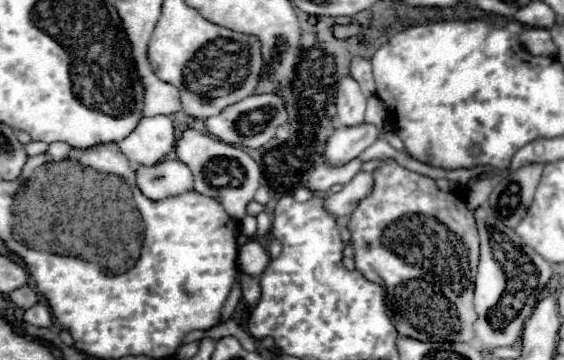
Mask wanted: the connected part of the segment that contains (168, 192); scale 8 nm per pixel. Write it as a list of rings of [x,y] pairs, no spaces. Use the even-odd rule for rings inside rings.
[[[163,159],[153,167],[137,165],[135,175],[137,175],[139,191],[153,201],[173,197],[193,189],[193,175],[189,167],[185,167],[185,163],[177,159],[175,161]]]

